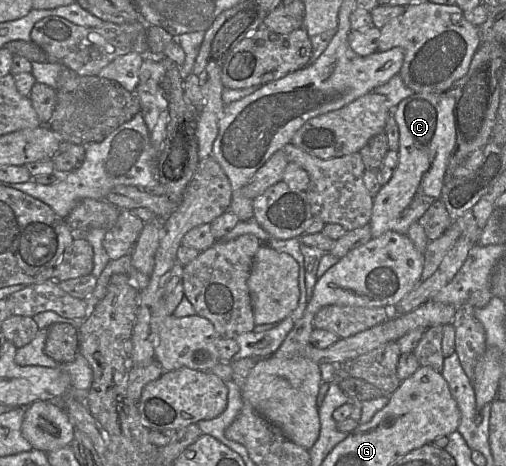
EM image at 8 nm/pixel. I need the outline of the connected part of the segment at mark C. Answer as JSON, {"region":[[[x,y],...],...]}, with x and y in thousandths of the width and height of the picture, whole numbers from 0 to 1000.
{"region":[[[818,200],[794,215],[775,238],[789,275],[789,343],[773,384],[739,421],[731,487],[735,511],[763,496],[804,502],[810,483],[828,474],[848,444],[870,427],[879,395],[887,333],[901,305],[897,262],[899,215],[868,200]]]}

